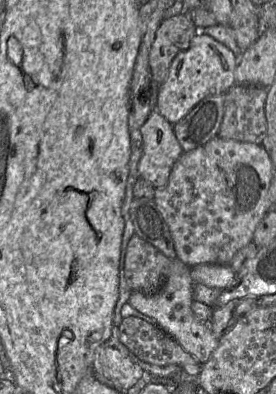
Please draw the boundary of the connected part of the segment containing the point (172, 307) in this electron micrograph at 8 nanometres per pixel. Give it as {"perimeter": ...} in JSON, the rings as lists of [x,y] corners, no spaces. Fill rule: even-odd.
{"perimeter":[[[178,258],[170,260],[170,271],[162,288],[152,295],[132,291],[128,302],[137,311],[152,317],[159,328],[177,341],[201,365],[211,357],[218,346],[219,338],[211,331],[208,322],[198,320],[191,309],[191,304],[194,300],[193,286],[195,285],[190,276],[191,267]]]}

